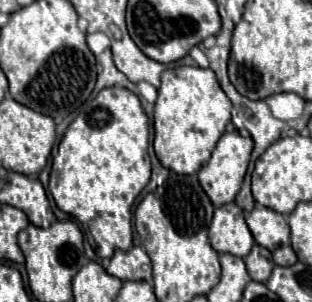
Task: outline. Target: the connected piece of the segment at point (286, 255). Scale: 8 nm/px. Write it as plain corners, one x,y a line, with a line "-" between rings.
280,246
272,252
272,256
274,256
274,264
278,264
278,266
288,266
288,264
296,262
296,254
294,254
292,246

